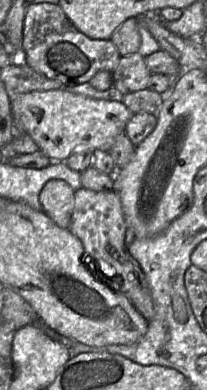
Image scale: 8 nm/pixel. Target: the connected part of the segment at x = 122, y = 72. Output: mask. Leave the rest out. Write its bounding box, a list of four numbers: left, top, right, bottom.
[112,52,151,95]

